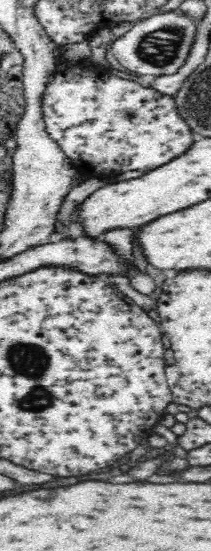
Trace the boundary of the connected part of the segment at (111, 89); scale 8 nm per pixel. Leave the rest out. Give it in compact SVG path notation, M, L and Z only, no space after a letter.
M91 57L77 63L59 61L42 93L41 106L48 136L59 144L83 176L113 178L125 171L149 171L186 152L194 142L189 128L176 113L173 97L163 97L137 77L105 70Z

